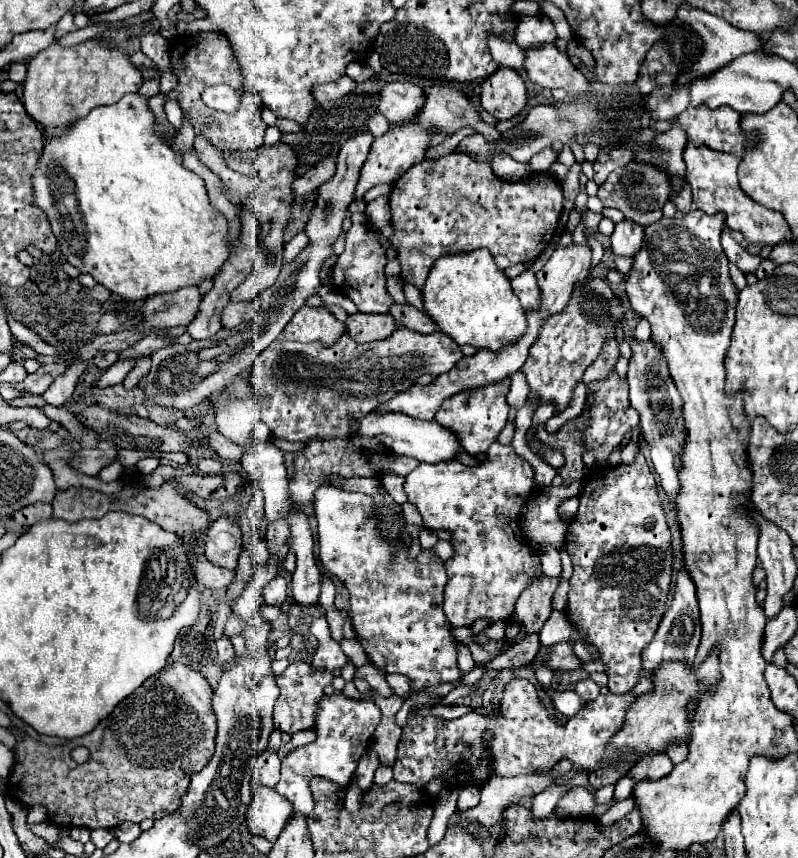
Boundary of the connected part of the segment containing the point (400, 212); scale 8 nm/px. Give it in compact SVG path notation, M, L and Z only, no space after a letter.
M452 152L440 160L422 160L420 164L414 164L394 184L390 192L390 210L394 226L390 246L396 250L396 258L402 266L400 278L416 288L422 288L432 264L440 256L450 256L456 252L472 252L484 246L492 252L502 270L514 264L534 262L556 234L562 212L562 188L550 172L538 172L518 182L508 182L494 176L490 164L476 164L470 156Z

